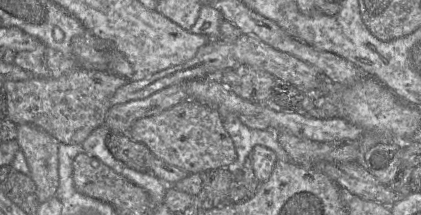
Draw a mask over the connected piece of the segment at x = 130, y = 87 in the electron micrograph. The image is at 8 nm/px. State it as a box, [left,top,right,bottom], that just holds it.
[111,34,326,106]

